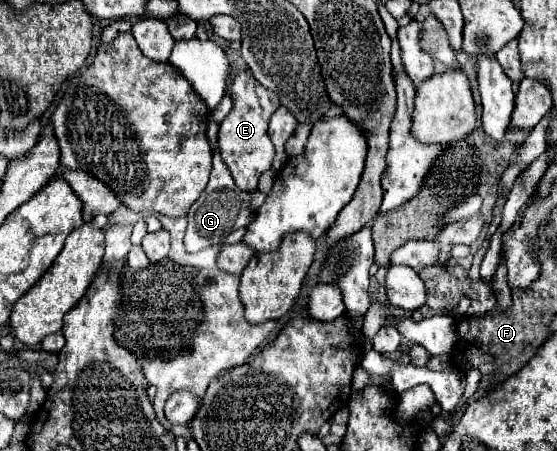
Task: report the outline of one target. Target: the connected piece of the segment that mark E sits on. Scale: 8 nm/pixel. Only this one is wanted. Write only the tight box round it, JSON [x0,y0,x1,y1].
[218,70,280,190]

